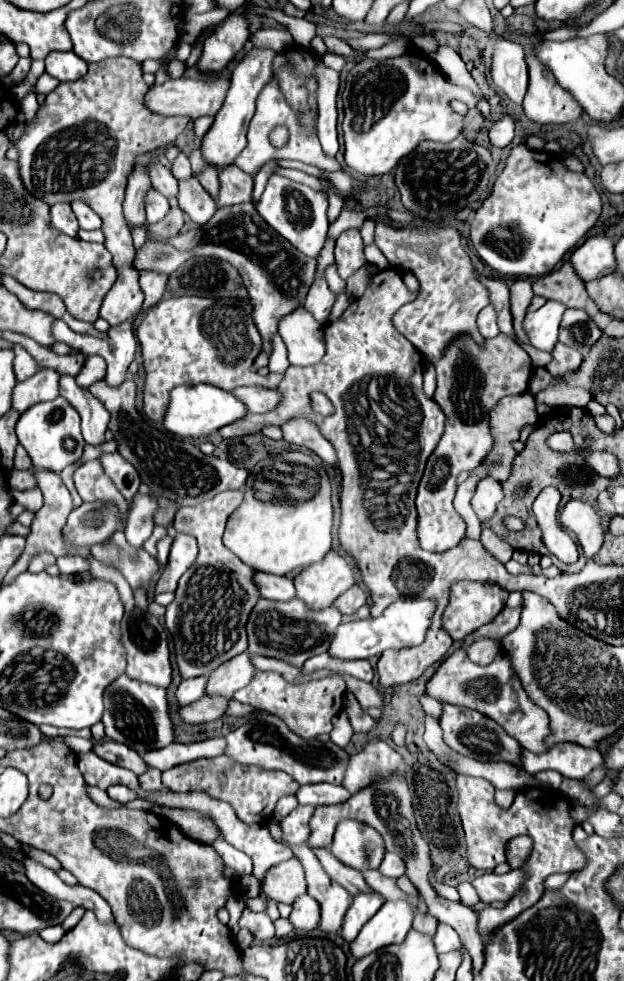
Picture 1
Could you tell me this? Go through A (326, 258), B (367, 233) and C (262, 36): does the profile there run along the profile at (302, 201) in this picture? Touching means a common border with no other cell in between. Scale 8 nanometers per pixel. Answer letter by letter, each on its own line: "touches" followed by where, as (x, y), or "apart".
A: touches (322, 248)
B: apart
C: apart

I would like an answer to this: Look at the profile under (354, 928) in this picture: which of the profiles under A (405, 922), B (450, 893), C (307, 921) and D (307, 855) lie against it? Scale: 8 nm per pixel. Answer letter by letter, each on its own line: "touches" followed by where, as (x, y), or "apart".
A: touches (367, 922)
B: apart
C: apart
D: touches (345, 915)

